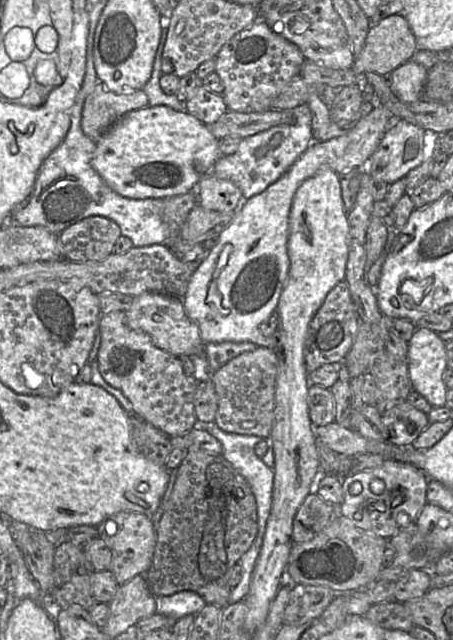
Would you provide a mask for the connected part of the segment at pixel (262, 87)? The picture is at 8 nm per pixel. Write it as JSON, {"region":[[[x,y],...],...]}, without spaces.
{"region":[[[258,19],[248,28],[232,37],[216,55],[215,72],[222,80],[223,97],[230,111],[245,113],[261,113],[270,109],[271,101],[276,98],[295,76],[303,78],[307,83],[324,88],[339,89],[357,84],[357,75],[353,68],[331,69],[314,62],[306,61],[297,46],[283,36],[272,31],[263,20]]]}

